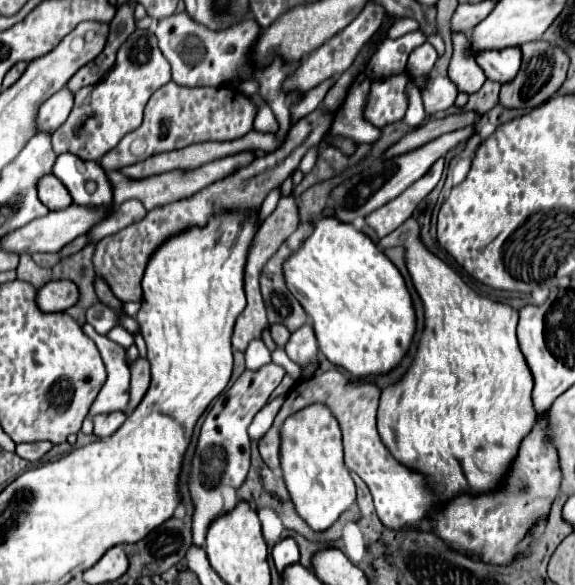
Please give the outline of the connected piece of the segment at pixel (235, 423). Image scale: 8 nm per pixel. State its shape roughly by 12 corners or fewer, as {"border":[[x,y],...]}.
{"border":[[247,369],[215,399],[189,481],[193,543],[249,471],[247,427],[285,377]]}

